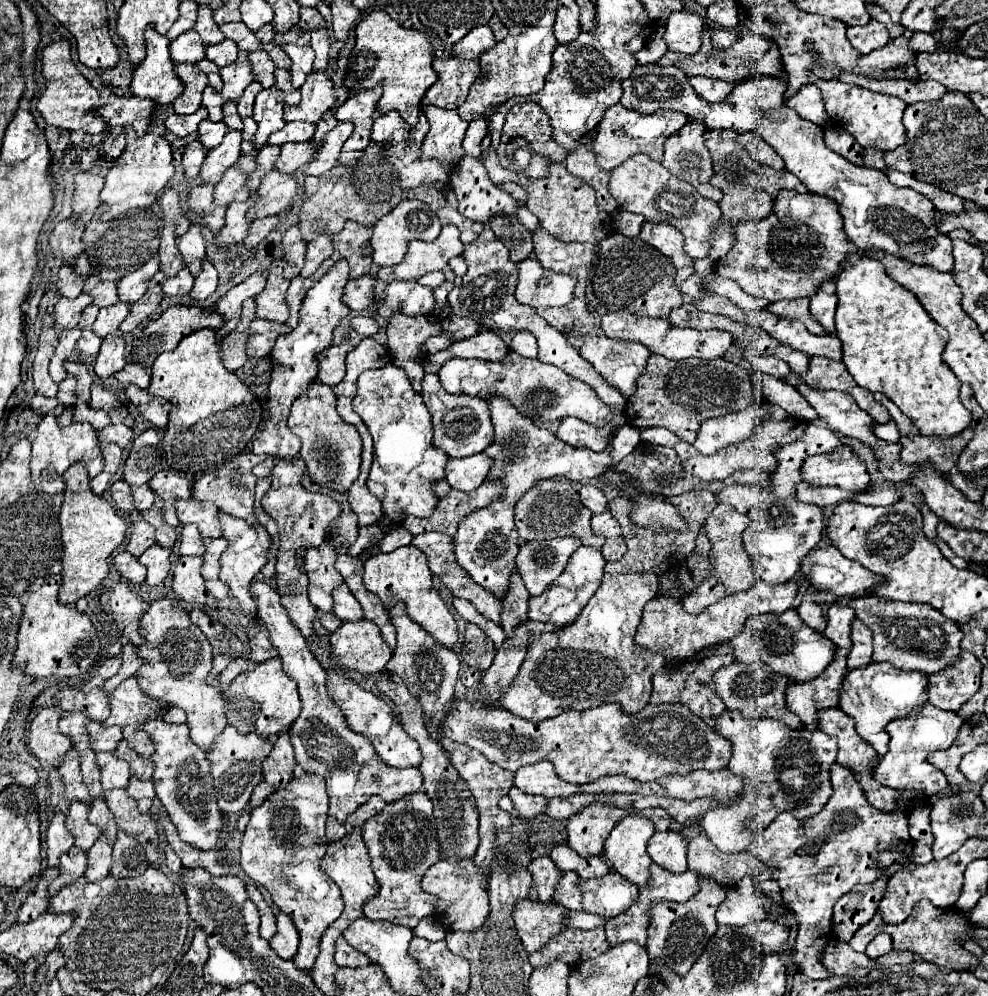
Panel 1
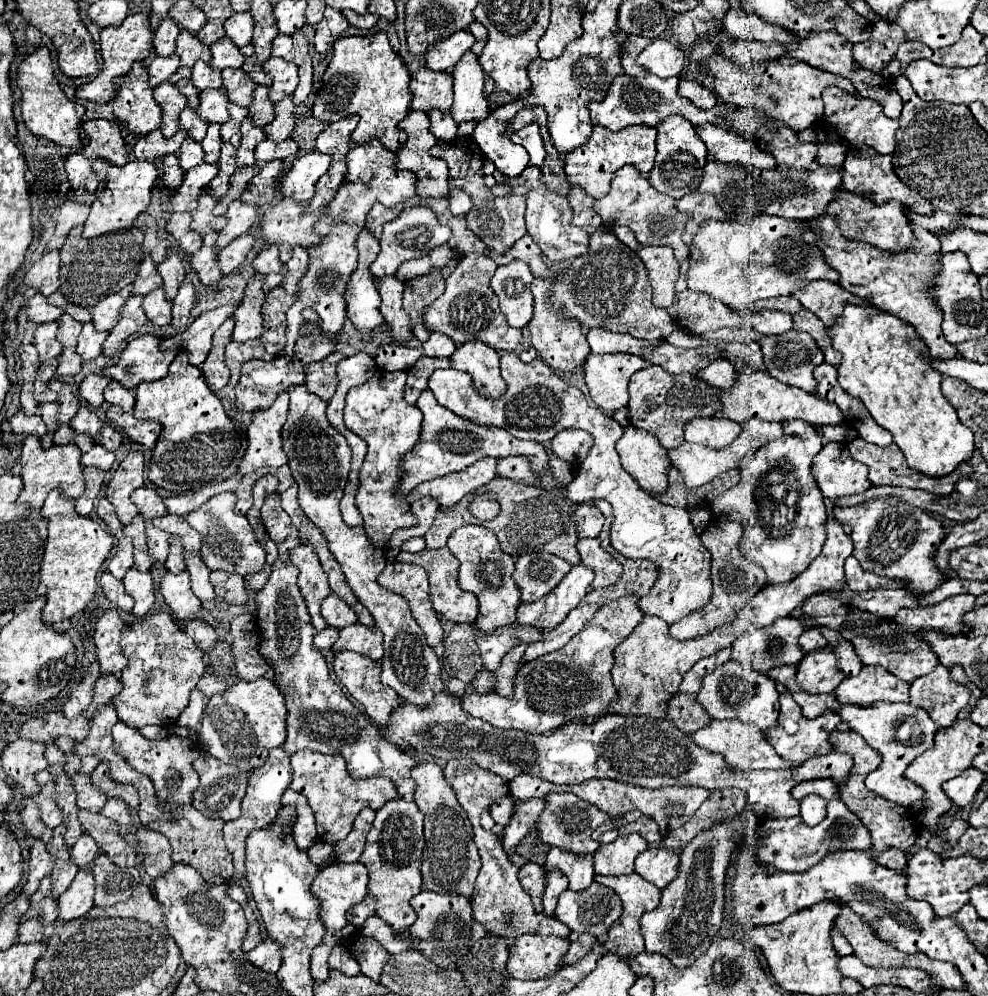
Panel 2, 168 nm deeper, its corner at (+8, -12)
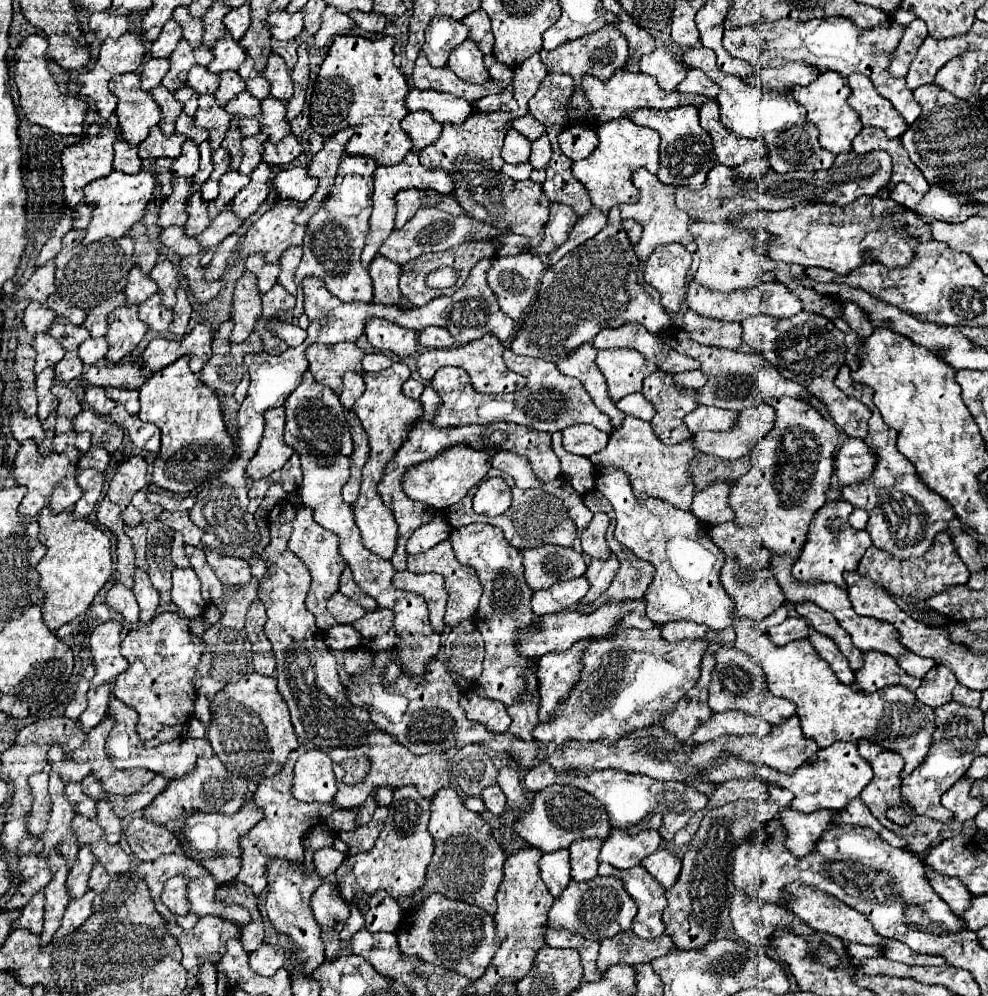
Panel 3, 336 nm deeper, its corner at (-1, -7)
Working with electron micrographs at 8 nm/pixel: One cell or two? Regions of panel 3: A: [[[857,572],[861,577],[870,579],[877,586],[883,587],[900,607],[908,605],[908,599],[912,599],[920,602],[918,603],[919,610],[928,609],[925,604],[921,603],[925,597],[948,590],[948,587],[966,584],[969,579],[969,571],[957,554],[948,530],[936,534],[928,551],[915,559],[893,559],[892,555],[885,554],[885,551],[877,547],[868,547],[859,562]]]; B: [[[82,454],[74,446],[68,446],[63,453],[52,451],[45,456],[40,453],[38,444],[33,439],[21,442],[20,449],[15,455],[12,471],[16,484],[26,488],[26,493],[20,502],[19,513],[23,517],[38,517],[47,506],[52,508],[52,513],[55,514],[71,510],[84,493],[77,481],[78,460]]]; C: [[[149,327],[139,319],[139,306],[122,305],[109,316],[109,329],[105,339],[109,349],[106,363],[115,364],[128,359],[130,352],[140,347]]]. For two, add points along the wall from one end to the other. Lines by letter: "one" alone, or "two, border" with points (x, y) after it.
A: one
B: one
C: one

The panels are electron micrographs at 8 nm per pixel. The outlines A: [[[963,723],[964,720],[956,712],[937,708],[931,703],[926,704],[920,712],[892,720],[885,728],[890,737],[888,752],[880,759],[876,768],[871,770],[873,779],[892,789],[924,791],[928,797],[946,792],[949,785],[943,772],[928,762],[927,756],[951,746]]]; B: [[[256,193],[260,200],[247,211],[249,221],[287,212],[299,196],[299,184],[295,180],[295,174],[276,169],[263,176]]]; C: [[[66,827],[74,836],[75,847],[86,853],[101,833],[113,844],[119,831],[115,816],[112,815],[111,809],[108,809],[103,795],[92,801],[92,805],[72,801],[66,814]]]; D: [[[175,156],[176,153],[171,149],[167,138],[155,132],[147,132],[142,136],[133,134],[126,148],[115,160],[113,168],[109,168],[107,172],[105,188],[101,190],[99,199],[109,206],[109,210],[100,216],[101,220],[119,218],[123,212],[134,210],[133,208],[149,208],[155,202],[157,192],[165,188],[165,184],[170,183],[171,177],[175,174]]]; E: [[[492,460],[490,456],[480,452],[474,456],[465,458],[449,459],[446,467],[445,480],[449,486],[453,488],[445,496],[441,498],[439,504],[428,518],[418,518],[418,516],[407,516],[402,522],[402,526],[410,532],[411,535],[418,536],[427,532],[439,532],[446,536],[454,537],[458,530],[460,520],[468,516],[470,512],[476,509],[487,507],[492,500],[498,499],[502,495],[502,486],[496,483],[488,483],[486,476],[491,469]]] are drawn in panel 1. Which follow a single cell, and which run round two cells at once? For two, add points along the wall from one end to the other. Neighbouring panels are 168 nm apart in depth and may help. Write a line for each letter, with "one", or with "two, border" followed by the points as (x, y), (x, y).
A: one
B: one
C: two, border (90, 805), (87, 818), (95, 823), (102, 832)
D: one
E: two, border (482, 484), (469, 491), (453, 489)

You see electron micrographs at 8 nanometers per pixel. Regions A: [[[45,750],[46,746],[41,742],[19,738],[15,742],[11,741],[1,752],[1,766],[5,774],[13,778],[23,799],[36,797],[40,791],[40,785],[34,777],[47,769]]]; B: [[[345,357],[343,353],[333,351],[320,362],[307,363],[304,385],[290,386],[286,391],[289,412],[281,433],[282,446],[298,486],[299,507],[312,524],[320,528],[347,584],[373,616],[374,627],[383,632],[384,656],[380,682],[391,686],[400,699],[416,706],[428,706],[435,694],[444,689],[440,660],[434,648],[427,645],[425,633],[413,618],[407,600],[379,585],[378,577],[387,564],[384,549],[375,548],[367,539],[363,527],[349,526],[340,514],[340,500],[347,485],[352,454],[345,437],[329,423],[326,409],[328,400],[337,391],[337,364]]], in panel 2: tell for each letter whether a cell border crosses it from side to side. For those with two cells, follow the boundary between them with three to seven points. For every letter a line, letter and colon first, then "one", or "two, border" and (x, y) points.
A: one
B: two, border (304, 384), (311, 392), (327, 402)

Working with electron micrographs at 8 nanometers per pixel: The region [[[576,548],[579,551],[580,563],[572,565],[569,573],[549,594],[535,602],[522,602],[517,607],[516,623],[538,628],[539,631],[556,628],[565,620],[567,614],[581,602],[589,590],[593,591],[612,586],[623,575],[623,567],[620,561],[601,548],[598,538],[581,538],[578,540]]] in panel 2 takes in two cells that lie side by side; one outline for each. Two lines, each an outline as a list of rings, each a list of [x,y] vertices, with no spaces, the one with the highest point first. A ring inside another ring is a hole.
[[[581,538],[576,548],[579,551],[580,563],[594,572],[590,591],[612,586],[623,575],[620,561],[601,548],[598,538]]]
[[[583,563],[572,565],[569,573],[549,594],[535,602],[517,607],[516,623],[539,631],[556,628],[584,598],[593,582],[594,572]]]

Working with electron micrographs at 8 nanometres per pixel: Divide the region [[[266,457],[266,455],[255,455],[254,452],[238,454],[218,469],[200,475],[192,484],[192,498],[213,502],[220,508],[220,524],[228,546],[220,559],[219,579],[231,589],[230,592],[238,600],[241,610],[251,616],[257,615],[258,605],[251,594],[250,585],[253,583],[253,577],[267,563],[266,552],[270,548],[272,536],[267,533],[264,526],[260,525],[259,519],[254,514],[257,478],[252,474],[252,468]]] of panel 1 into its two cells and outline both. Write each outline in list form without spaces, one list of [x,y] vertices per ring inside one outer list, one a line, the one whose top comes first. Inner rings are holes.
[[[254,452],[238,454],[233,460],[222,464],[218,469],[200,475],[192,484],[192,498],[213,502],[220,508],[220,513],[240,518],[249,525],[260,525],[259,519],[254,514],[257,478],[252,474],[252,468],[264,461],[266,457],[266,455],[255,455]]]
[[[220,513],[223,537],[227,539],[227,549],[223,551],[220,559],[221,573],[219,579],[228,585],[230,592],[238,600],[241,610],[251,616],[257,615],[258,605],[251,594],[250,585],[253,577],[259,573],[267,563],[266,552],[270,548],[270,537],[267,529],[262,525],[249,525],[240,518],[230,514]]]

